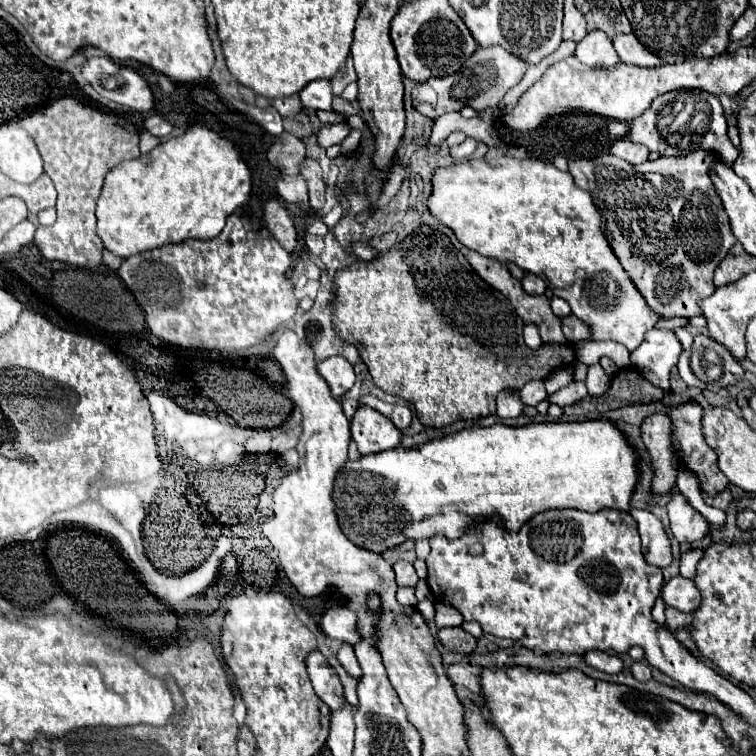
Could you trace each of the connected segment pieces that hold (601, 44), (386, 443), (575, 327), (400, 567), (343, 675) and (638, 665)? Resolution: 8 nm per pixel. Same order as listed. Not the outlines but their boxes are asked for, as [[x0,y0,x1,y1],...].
[[575,30,619,68],[351,406,403,454],[563,316,589,342],[393,562,418,587],[328,656,358,711],[631,662,651,682]]

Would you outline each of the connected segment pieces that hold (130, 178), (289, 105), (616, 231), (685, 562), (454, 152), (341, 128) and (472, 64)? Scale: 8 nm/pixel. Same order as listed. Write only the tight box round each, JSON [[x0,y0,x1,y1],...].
[[95,126,251,258],[273,92,303,116],[569,150,737,318],[681,550,703,578],[451,138,477,160],[317,122,349,148],[411,46,527,120]]

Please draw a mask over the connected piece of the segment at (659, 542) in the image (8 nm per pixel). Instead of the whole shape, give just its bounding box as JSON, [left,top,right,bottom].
[631,510,673,568]

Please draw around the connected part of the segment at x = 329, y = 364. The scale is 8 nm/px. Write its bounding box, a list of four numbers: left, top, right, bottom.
[317,356,355,398]

